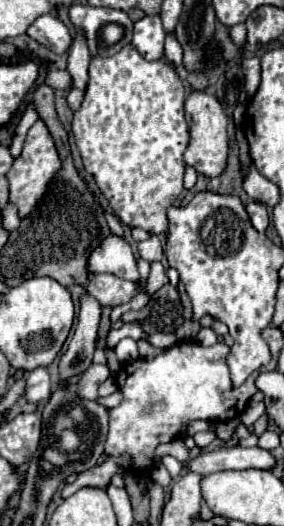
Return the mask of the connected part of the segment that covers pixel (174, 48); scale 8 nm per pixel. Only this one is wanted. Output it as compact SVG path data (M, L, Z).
M166 36L166 52L164 52L164 58L168 62L172 62L174 66L180 66L182 64L182 46L178 44L178 40L174 36Z

